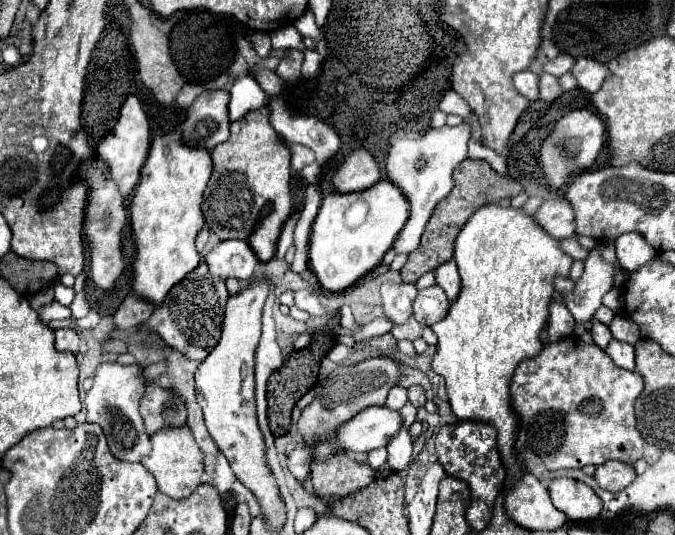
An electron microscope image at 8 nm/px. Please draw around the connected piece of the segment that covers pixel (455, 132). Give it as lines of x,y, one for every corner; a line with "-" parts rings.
469,124
461,126
443,126
437,130
429,130
427,134
411,140
411,138
399,138
393,142
387,154
387,176
391,182
395,182
407,196
411,204
411,214
403,230
399,232
395,240
395,248
399,254
409,254
419,246
421,234
425,230
425,224
431,218
433,208
451,192
453,188
453,172
457,166
467,160
467,140
469,140
471,128

